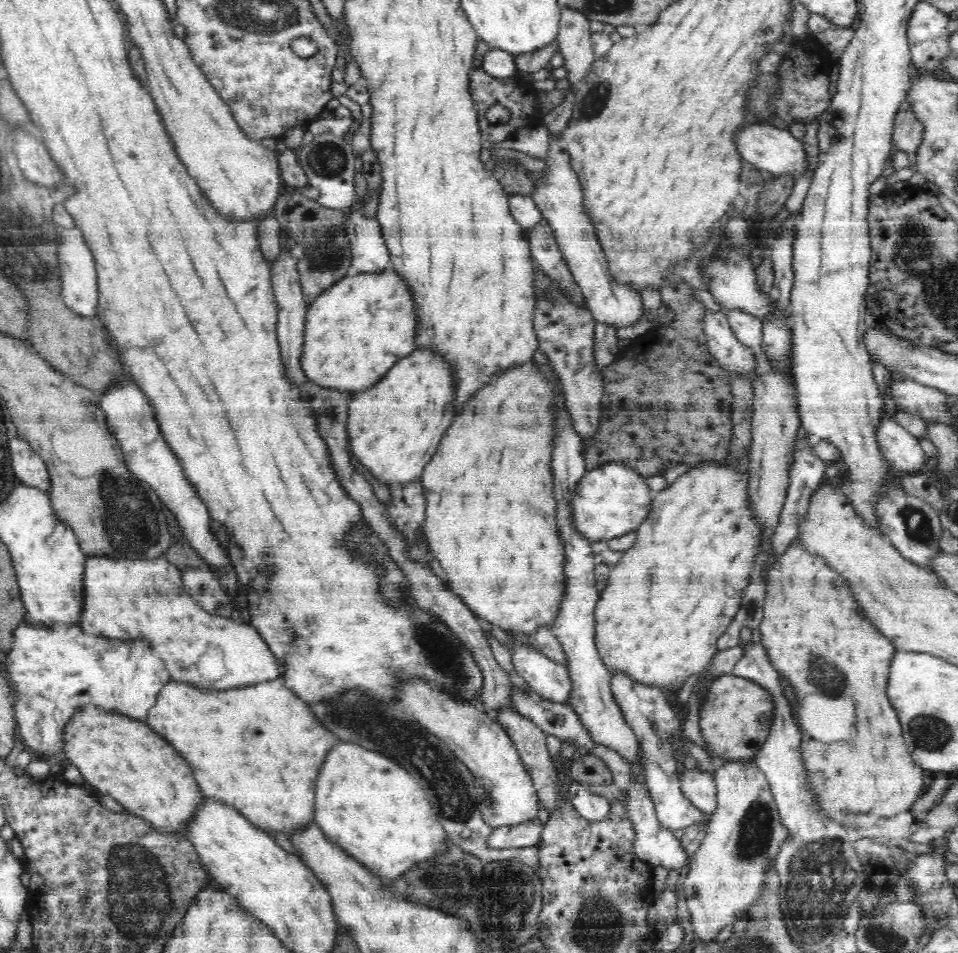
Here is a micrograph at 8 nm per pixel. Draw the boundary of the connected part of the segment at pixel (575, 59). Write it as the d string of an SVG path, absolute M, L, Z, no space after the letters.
M561 9L557 43L565 59L563 67L567 77L562 84L573 89L584 79L596 58L592 48L590 21L577 10Z

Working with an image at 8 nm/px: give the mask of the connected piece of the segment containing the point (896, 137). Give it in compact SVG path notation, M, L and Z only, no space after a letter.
M902 110L894 118L893 145L906 153L915 152L924 138L924 124L918 121L916 113Z

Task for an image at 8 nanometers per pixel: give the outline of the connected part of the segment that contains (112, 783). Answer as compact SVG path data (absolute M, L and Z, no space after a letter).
M102 705L80 708L72 715L63 730L64 753L73 766L79 768L86 783L95 792L108 795L120 802L124 810L150 821L160 832L185 832L187 824L194 818L202 804L204 794L200 791L191 767L164 738L144 721L134 719L122 712L112 712Z

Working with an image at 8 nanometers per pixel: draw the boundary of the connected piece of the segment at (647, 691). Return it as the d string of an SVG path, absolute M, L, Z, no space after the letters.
M614 672L611 676L611 691L615 701L623 712L626 722L631 726L642 749L642 765L649 794L655 804L658 821L663 828L670 831L682 831L690 826L704 826L708 828L711 818L706 817L703 811L694 807L690 799L684 797L677 771L675 759L674 736L682 728L675 708L671 706L666 691L634 681L626 672Z

